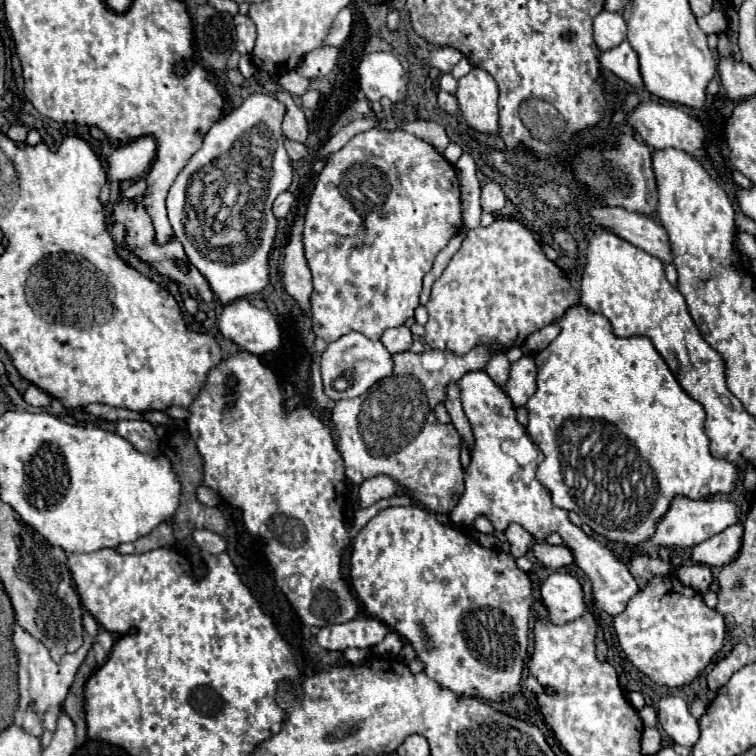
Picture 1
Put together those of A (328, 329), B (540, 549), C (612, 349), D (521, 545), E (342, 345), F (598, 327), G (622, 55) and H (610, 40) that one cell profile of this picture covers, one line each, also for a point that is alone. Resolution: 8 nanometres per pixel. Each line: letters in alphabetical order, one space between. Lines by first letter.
A
B
C F
D
E
G
H

